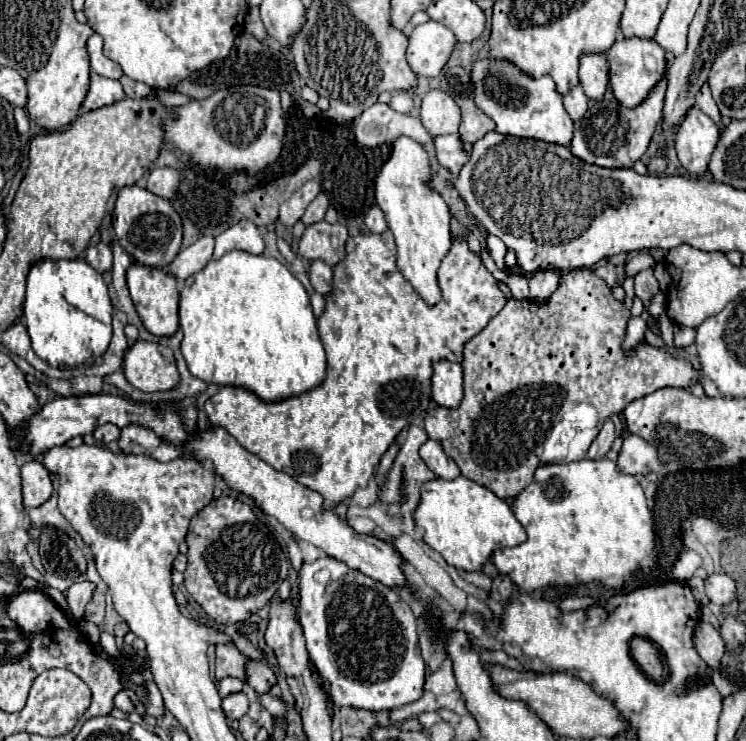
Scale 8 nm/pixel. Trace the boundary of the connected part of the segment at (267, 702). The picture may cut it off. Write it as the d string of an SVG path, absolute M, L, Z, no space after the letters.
M261 694L261 696L259 696L259 702L261 702L261 706L263 706L267 712L271 712L273 716L285 716L285 704L283 704L281 698L273 698L273 696L269 696L269 694Z

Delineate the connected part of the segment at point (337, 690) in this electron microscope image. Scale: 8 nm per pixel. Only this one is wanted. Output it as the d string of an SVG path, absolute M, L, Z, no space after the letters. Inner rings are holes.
M319 558L317 562L303 564L301 574L299 574L299 596L301 596L299 624L307 640L307 652L313 664L317 666L319 674L325 680L329 680L331 700L335 702L335 706L351 706L351 708L361 708L369 712L397 710L409 702L419 700L423 694L425 662L419 652L417 618L411 612L409 604L401 602L401 598L391 588L383 586L381 582L377 588L375 580L361 576L361 574L355 574L355 576L351 568L347 568L343 562L337 562L335 558ZM323 568L329 568L331 572L329 596L325 594L327 584L321 584L315 580L315 572Z

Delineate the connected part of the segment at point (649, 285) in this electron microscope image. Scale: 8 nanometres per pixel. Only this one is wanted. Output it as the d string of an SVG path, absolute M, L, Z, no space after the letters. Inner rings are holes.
M651 268L645 270L645 272L639 272L639 274L635 276L635 294L643 300L645 306L649 306L651 298L653 298L657 292L659 292L659 284L657 284L657 280L655 280Z

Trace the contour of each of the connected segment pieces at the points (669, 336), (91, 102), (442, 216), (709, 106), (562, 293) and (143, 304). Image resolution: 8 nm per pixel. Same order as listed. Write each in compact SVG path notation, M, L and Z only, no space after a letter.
M663 314L661 318L659 318L659 328L661 328L661 338L663 338L663 342L665 342L665 346L667 348L675 348L675 342L673 342L673 322Z
M91 72L91 88L83 102L85 110L97 110L97 108L115 104L123 98L125 98L125 92L123 92L123 86L119 80L103 78L103 76L97 76L95 72Z
M399 136L393 142L391 158L383 164L375 180L375 202L383 210L389 230L395 238L395 264L401 274L409 280L415 292L425 300L427 306L441 302L441 288L437 284L437 270L451 250L449 230L449 206L427 186L429 180L429 158L423 146L407 136Z
M705 84L705 88L701 88L701 92L697 94L697 106L699 106L699 110L703 110L719 128L723 128L723 120L721 120L719 108L717 108L717 104L715 104L715 100L713 100L711 90L709 90L707 84Z
M565 270L557 290L545 304L511 298L487 328L465 344L461 362L463 400L457 408L437 406L425 414L429 440L443 446L445 454L455 460L465 478L489 488L499 498L515 498L533 482L533 474L541 464L539 446L543 448L561 408L581 402L593 404L599 410L599 422L595 426L597 436L601 424L609 416L623 412L629 402L665 386L687 388L699 380L687 360L649 344L641 344L637 356L625 356L621 352L621 336L625 336L625 320L629 320L629 316L631 312L611 296L607 284L591 270Z
M133 264L127 272L127 284L131 298L135 302L135 308L141 316L143 326L153 334L153 336L173 336L179 328L179 292L177 292L177 280L169 276L167 272L159 268L149 268L143 264Z

